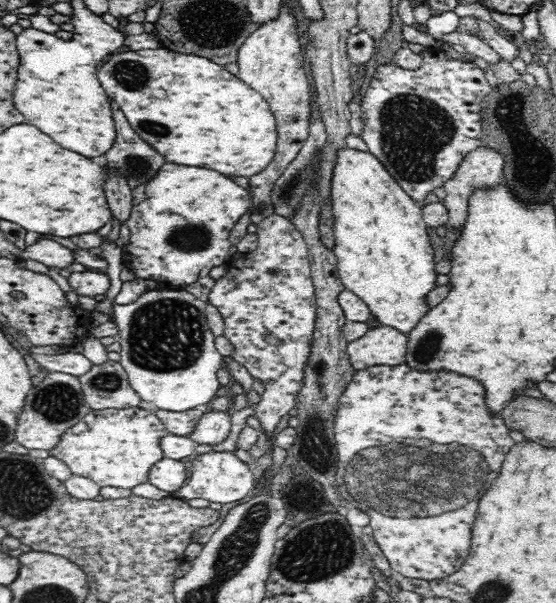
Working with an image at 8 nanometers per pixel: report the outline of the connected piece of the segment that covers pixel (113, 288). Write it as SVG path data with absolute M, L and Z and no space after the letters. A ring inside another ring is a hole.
M103 241L99 247L101 256L107 261L107 269L105 270L107 276L109 276L110 285L106 298L97 303L96 310L111 313L113 315L112 302L119 293L122 281L119 278L121 270L127 266L126 257L123 253L123 249L117 247L115 244L109 244L108 241Z

